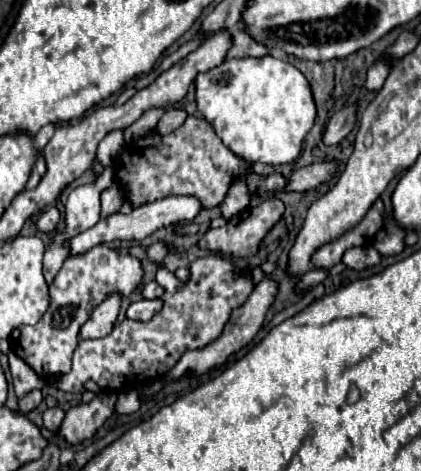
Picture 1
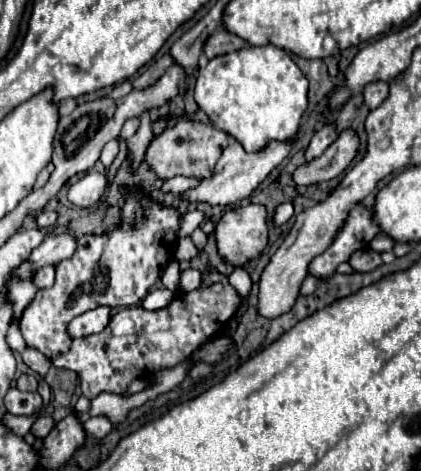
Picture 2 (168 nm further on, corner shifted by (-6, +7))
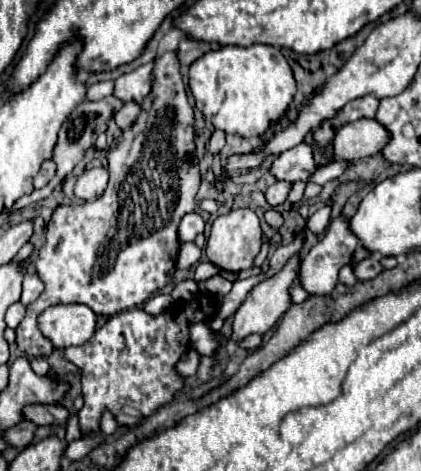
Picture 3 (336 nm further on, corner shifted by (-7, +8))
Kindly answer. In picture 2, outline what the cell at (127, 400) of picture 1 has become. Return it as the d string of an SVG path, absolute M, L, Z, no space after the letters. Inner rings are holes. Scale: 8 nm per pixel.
M94 416L84 422L84 430L88 436L104 438L112 430L112 422L108 420L108 416Z

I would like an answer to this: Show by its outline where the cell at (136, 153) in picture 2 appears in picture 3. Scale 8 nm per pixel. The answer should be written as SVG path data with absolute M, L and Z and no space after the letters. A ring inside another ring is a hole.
M147 63L147 65L133 69L131 73L117 77L113 95L121 101L135 99L137 103L141 103L143 97L147 95L147 91L151 91L151 67L153 67L153 63Z

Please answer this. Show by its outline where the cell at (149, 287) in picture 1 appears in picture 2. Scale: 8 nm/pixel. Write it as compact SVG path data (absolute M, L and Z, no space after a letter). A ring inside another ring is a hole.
M173 259L172 262L168 264L160 280L162 284L164 284L164 288L168 288L168 290L172 290L172 292L180 292L180 284L178 284L178 280L180 280L180 268L178 268L177 259Z

